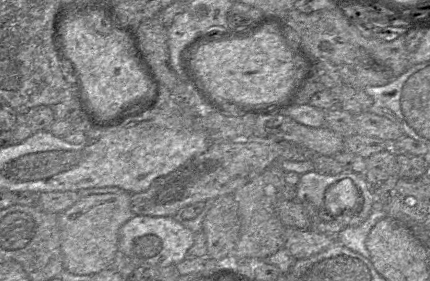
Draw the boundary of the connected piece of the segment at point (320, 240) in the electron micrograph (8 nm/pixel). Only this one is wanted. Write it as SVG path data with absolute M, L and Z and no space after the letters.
M285 228L284 249L296 259L308 258L326 249L334 237L308 229Z

